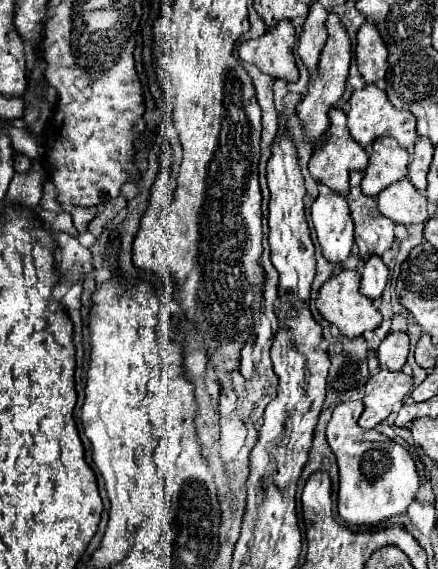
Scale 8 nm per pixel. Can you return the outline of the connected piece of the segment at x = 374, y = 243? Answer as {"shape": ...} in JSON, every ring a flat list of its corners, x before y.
{"shape":[[362,172,350,174,350,194,346,202,354,220,354,242,360,248,360,258,366,260,370,256,382,256,394,246,396,222,378,212,374,198,362,194,360,180]]}

